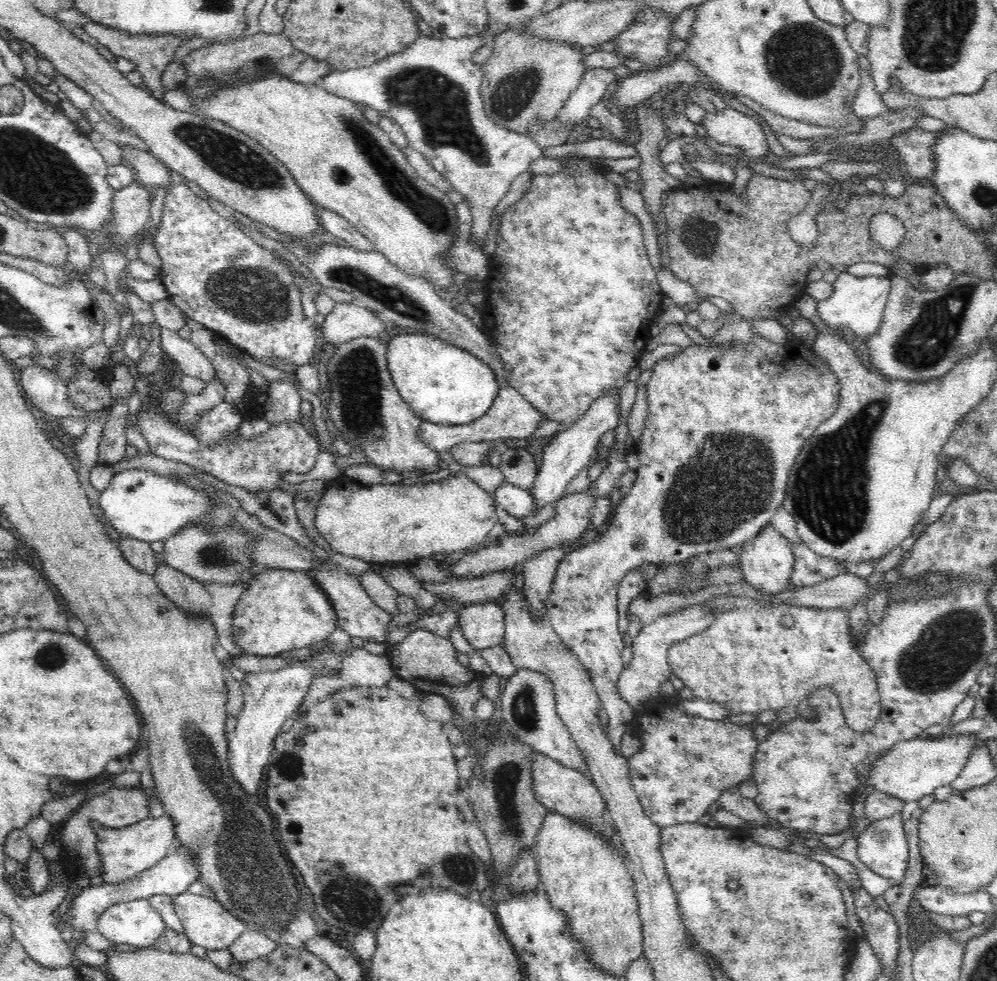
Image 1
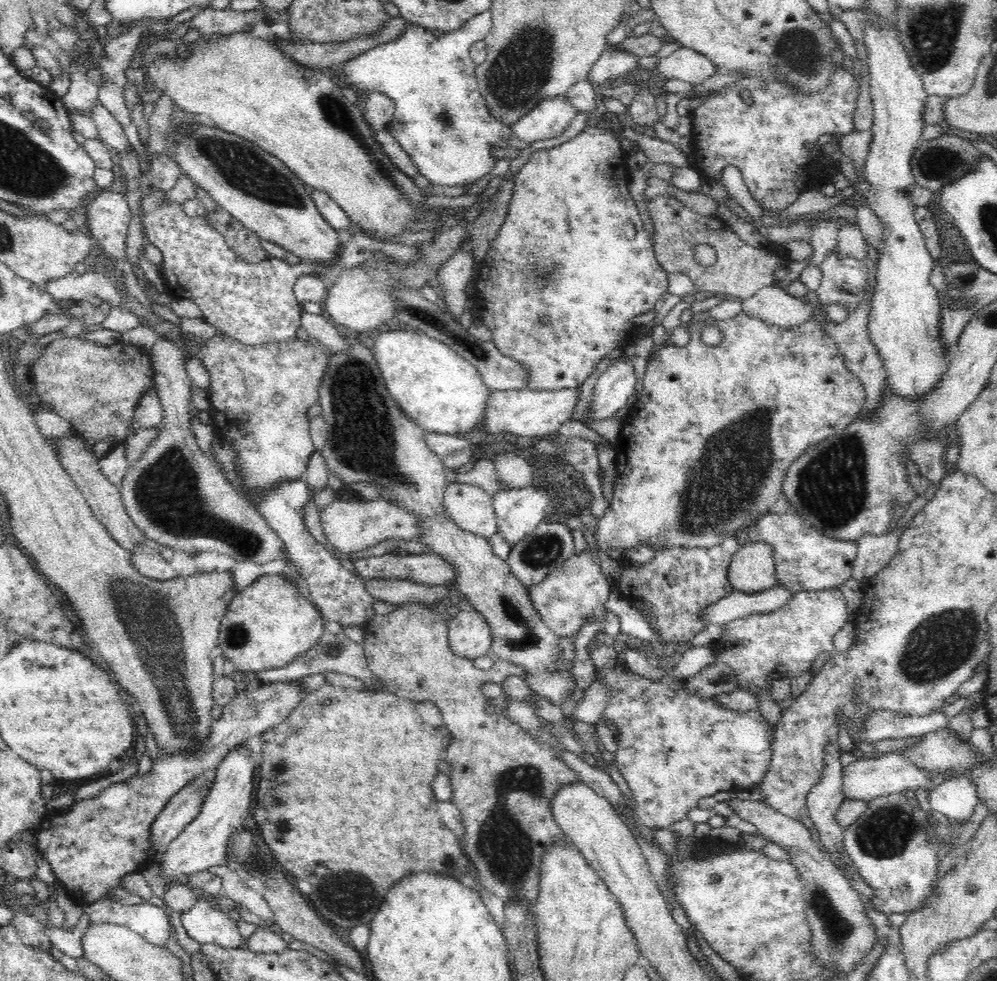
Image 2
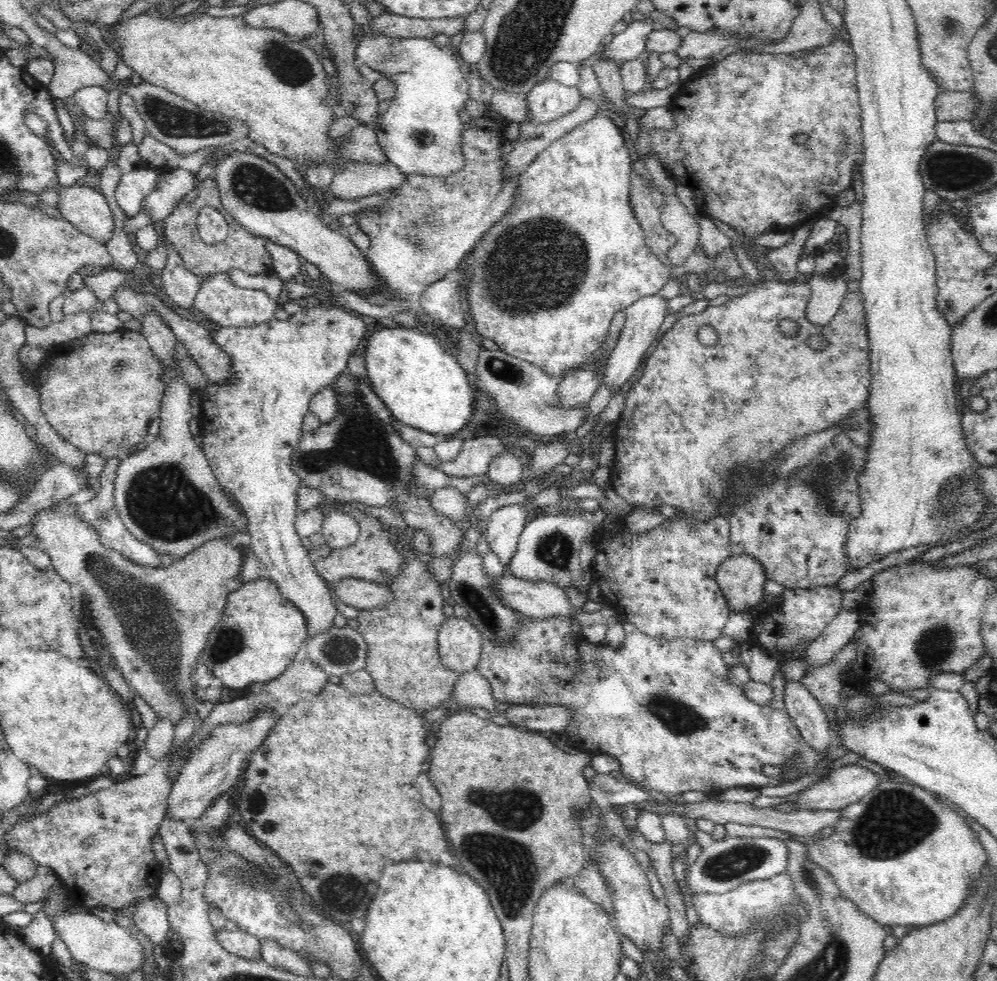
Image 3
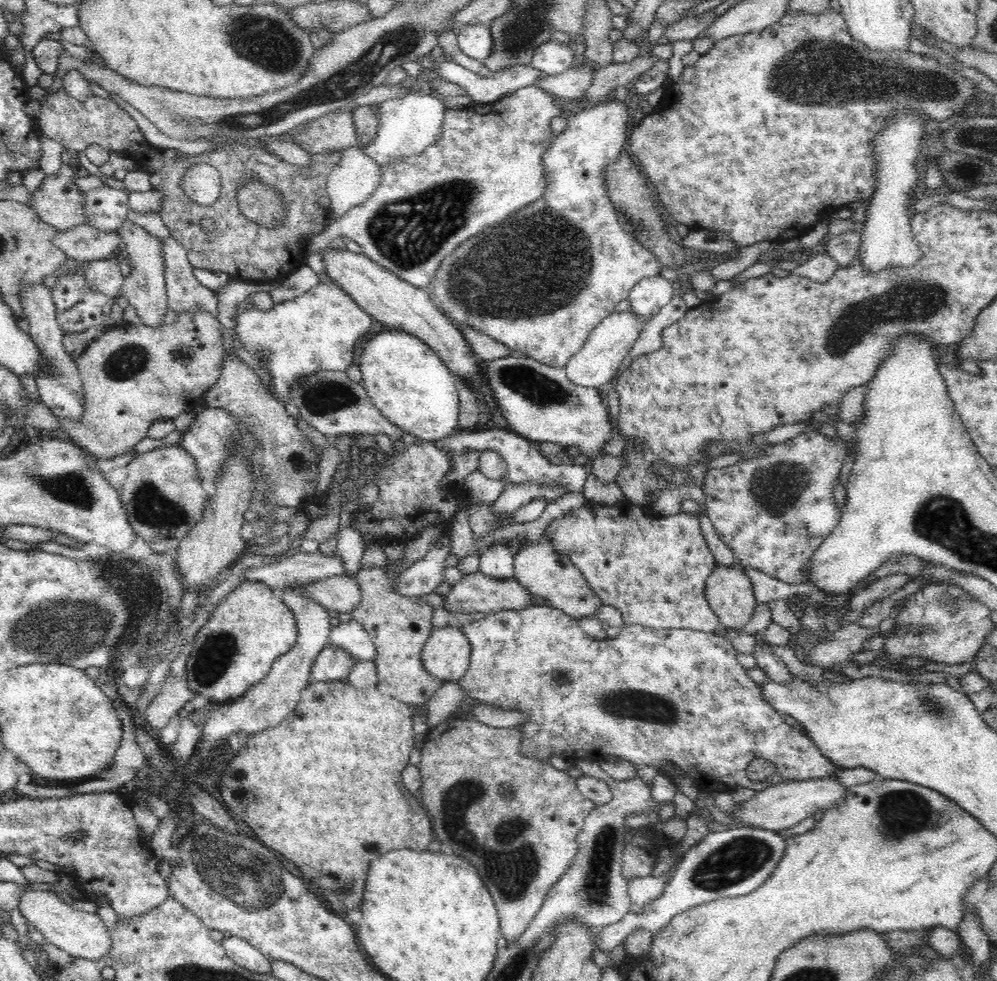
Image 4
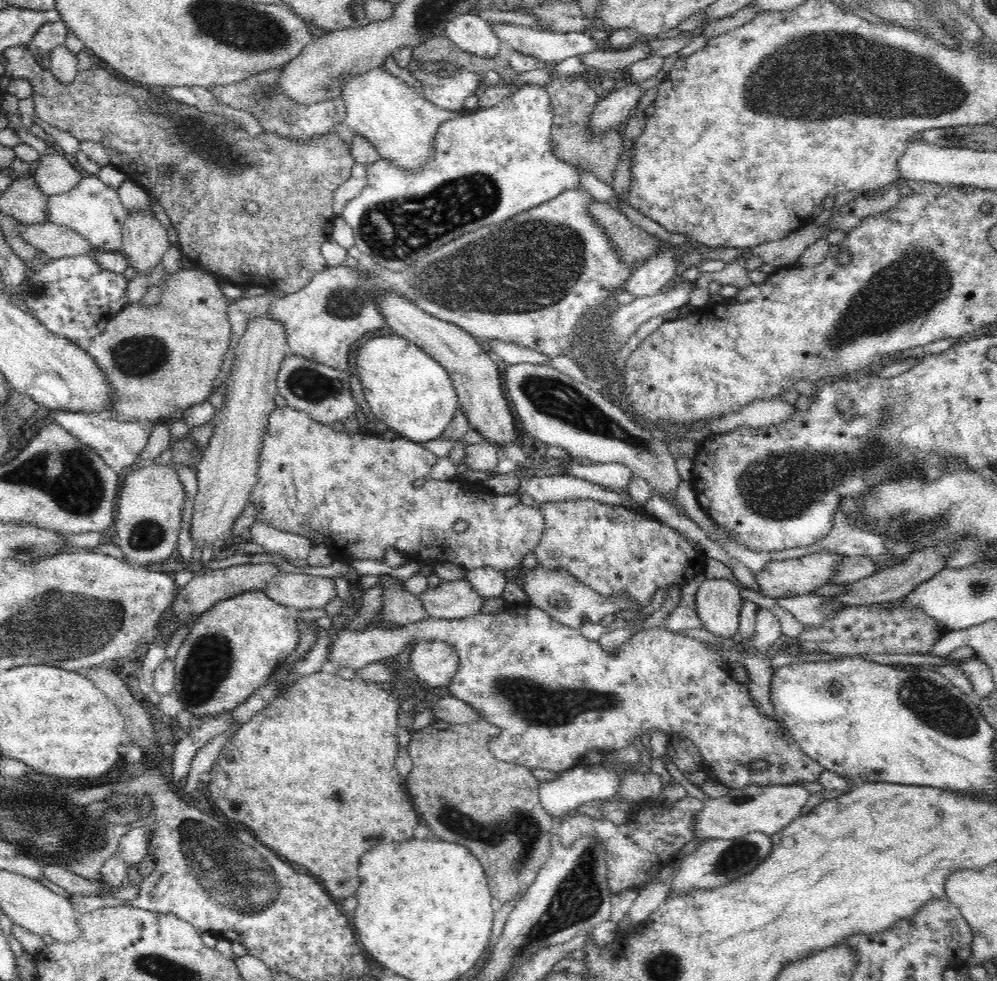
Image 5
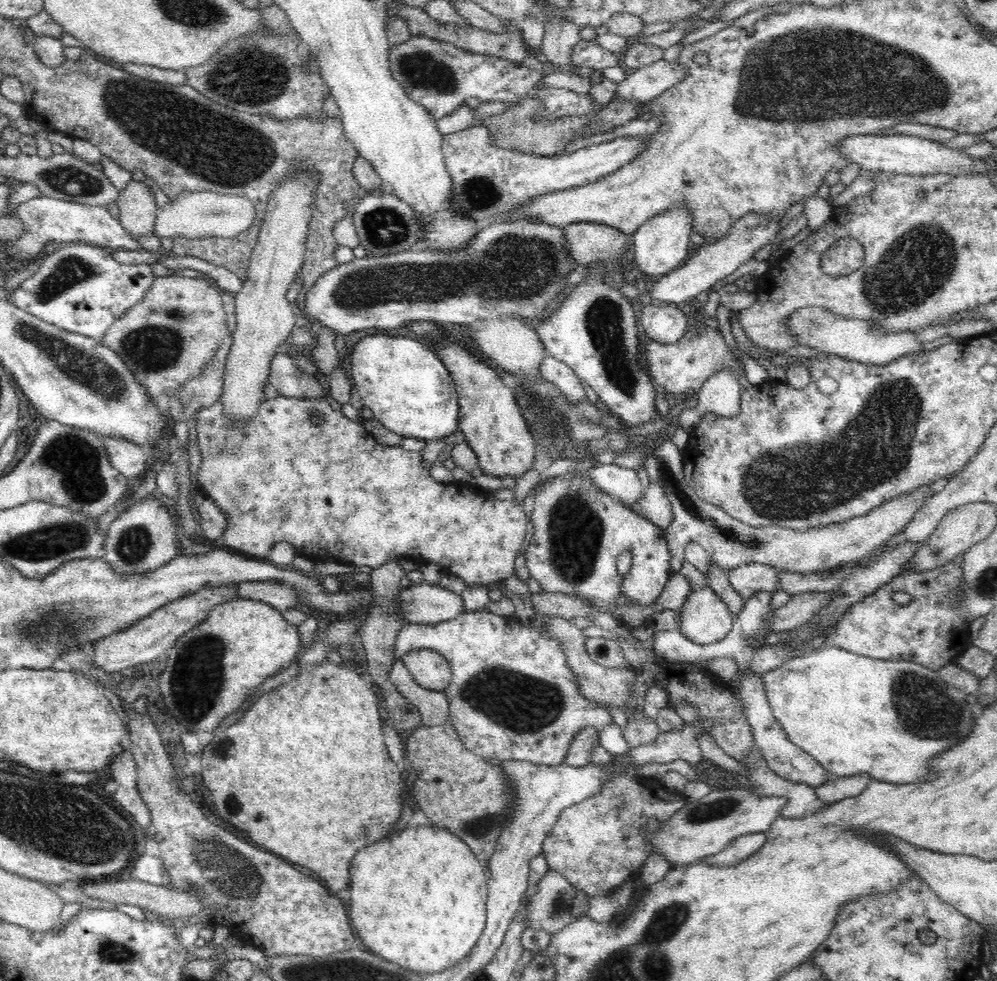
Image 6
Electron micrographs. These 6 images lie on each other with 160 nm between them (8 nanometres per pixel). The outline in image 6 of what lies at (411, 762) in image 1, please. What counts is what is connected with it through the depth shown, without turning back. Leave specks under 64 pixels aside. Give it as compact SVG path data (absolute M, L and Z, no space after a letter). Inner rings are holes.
M327 661L322 665L313 665L307 670L284 683L275 691L263 694L252 703L252 706L243 714L243 718L230 725L224 732L214 734L212 741L203 748L203 753L198 761L202 768L202 776L206 786L212 793L214 806L226 822L231 822L236 829L246 832L256 846L262 850L274 852L280 858L284 858L290 864L304 866L310 872L314 872L331 895L335 895L338 890L350 888L350 862L354 854L378 840L384 840L388 834L394 832L394 826L398 824L402 816L402 792L404 792L404 778L400 764L394 763L390 759L388 748L384 744L384 730L380 710L378 710L378 696L372 689L373 683L366 681L365 676L356 674L348 670L345 664L340 666Z

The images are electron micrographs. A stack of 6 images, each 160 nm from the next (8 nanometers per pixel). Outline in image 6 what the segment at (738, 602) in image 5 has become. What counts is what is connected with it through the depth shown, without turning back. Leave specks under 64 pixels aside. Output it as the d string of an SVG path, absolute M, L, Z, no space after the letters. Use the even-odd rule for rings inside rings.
M710 585L694 591L680 609L678 631L700 646L721 642L733 628L734 617L729 607Z

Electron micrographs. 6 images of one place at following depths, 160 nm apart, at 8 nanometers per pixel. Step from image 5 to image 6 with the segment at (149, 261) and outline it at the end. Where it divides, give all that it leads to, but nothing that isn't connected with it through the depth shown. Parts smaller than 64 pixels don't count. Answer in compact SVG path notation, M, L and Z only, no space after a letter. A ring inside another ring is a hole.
M132 180L128 184L120 193L119 210L119 221L130 238L138 240L144 234L154 234L158 207L154 194L144 183Z

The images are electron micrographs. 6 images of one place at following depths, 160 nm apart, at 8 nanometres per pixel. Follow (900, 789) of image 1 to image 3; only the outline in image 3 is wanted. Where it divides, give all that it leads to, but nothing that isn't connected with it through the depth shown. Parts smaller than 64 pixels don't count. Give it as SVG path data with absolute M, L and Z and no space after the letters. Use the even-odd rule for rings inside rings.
M856 763L848 764L831 771L823 781L806 787L793 802L799 805L797 810L840 811L862 800L880 782L876 772Z

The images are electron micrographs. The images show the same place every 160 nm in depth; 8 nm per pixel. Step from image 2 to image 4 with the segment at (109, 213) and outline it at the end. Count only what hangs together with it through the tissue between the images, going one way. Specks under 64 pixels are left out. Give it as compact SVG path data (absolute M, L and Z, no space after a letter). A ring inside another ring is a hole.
M70 163L64 164L63 168L56 174L57 176L46 176L41 187L33 194L33 200L29 203L30 207L36 211L36 215L42 221L56 227L58 230L72 230L74 226L86 225L85 187L75 183L76 167Z

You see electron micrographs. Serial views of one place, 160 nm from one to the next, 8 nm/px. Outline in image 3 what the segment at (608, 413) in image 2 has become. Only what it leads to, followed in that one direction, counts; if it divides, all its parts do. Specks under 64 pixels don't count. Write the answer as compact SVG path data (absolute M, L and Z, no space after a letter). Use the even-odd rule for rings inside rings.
M659 294L644 296L638 302L634 302L625 310L626 319L619 339L607 360L607 367L603 374L602 386L608 388L621 388L632 377L636 368L638 368L640 358L644 356L646 350L658 336L658 330L667 316L667 300Z

